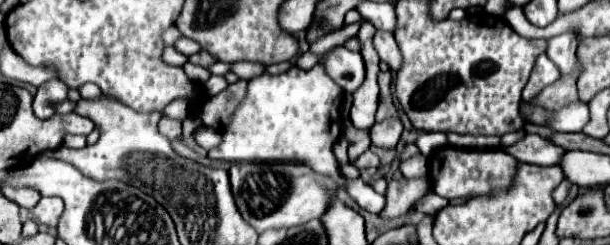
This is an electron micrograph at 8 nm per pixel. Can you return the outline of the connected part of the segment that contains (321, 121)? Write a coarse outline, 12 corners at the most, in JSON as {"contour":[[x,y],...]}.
{"contour":[[319,63],[249,81],[209,157],[339,173],[343,89]]}

